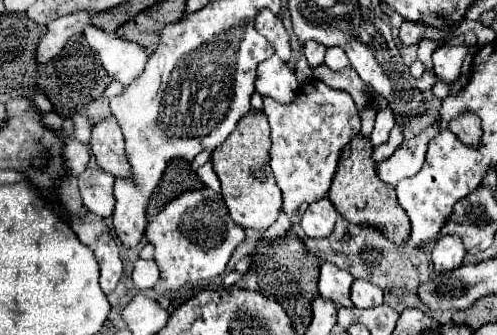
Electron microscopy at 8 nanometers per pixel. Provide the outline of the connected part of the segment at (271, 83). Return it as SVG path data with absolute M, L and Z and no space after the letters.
M277 55L263 61L257 71L257 91L265 97L273 97L279 103L291 103L299 91L295 73Z

